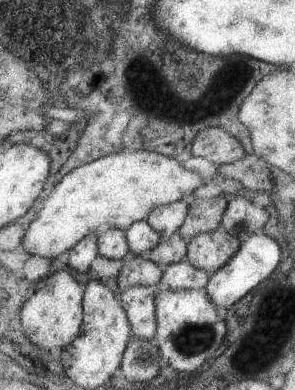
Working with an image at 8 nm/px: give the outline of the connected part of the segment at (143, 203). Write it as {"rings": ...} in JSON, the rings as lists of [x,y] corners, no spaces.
{"rings":[[[145,150],[108,153],[74,168],[63,178],[26,226],[19,250],[29,256],[55,260],[98,226],[125,231],[132,223],[146,220],[156,206],[191,199],[192,191],[209,181],[185,170],[177,160]]]}

